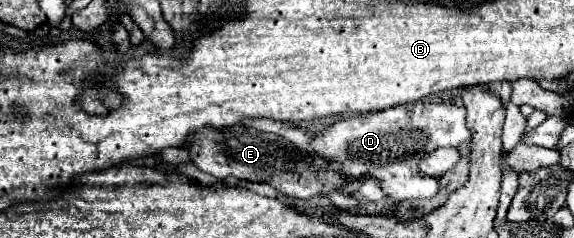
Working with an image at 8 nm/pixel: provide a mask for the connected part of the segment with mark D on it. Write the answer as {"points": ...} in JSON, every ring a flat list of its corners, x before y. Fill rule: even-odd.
{"points":[[405,103,397,105,385,111,377,113,363,113,363,115,353,115,347,119,337,121,335,125,327,127,323,133,319,133,311,141,311,149,321,155,323,159,337,163,339,171,351,179,371,175,373,179,381,179,381,187,387,197,391,197,395,203,403,199,427,199,435,197,439,191,439,181,419,173,419,159,423,159,427,153,435,151,437,147,457,147,459,143,471,139,471,131,467,129,467,111,463,105,457,103]]}

